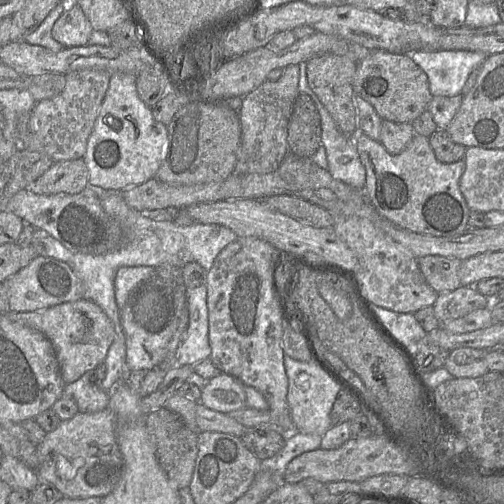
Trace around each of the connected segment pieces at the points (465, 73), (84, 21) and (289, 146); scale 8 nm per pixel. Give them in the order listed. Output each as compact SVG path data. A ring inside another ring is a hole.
M416 51L408 55L422 69L433 97L464 95L469 75L480 68L487 55L480 51Z
M78 5L65 10L52 28L52 37L64 48L85 46L94 29Z
M289 65L278 80L267 79L239 101L241 141L232 174L242 176L273 172L288 153L311 158L321 168L327 169L320 115L311 97L300 92L299 77L299 65Z

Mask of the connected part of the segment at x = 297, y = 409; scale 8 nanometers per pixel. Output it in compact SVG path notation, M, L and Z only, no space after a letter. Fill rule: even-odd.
M284 354L284 367L288 378L287 403L291 412L294 431L285 437L283 448L274 457L262 461L284 474L288 463L295 457L321 446L324 433L332 426L330 413L340 391L340 386L310 356L309 361L299 361Z

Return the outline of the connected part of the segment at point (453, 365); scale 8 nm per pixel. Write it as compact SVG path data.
M469 347L450 351L443 368L457 378L475 378L490 371L486 350Z

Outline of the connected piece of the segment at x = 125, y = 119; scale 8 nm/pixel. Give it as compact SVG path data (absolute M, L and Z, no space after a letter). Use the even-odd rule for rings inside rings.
M116 72L109 75L109 86L88 139L84 161L89 183L105 190L122 191L145 183L156 176L168 132L140 98L135 75Z

